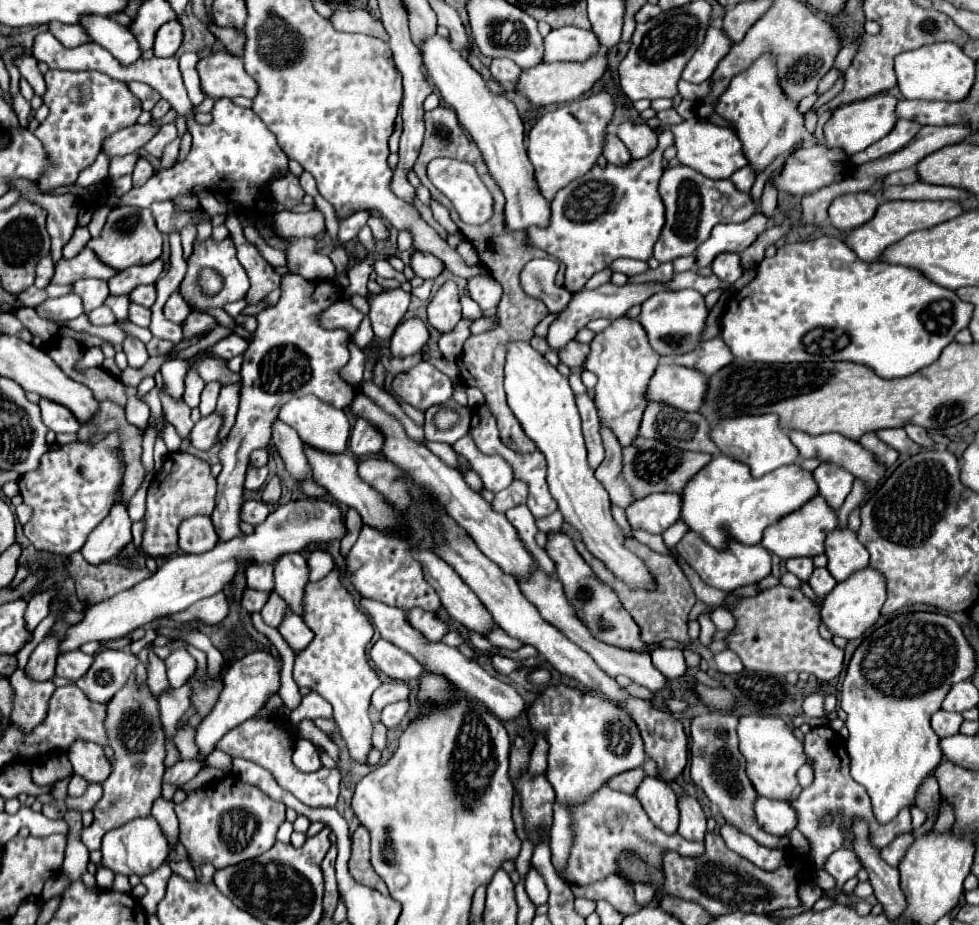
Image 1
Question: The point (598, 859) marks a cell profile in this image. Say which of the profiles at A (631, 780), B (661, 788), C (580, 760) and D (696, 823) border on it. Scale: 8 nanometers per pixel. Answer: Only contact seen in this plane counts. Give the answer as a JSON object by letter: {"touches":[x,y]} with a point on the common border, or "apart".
{"A":{"touches":[619,790]},"B":{"touches":[651,820]},"C":{"touches":[570,823]},"D":{"touches":[689,840]}}

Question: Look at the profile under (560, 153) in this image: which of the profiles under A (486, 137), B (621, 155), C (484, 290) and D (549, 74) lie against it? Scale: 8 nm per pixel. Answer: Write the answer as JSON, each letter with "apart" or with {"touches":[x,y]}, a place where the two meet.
{"A":{"touches":[533,168]},"B":{"touches":[604,142]},"C":"apart","D":{"touches":[567,101]}}

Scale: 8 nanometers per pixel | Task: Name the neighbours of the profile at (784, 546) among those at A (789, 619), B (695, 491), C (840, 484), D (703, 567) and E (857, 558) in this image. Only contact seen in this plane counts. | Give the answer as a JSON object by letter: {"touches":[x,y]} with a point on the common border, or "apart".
{"A":"apart","B":{"touches":[785,514]},"C":{"touches":[826,502]},"D":{"touches":[765,548]},"E":{"touches":[824,537]}}

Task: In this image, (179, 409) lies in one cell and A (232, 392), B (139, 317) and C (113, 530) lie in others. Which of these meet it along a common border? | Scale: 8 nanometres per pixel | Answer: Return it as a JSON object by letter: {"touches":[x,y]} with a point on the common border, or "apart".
{"A":"apart","B":"apart","C":"apart"}

